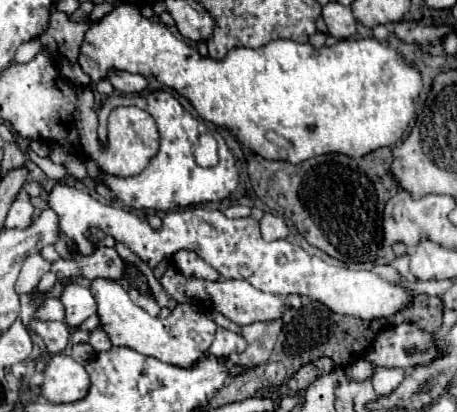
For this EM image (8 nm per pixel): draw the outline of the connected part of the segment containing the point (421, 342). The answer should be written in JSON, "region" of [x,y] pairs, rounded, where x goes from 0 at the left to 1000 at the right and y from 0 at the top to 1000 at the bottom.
{"region":[[[871,786],[827,806],[818,840],[796,859],[810,883],[840,893],[910,893],[915,883],[941,883],[958,864],[950,845],[950,811],[923,806],[910,786]]]}

